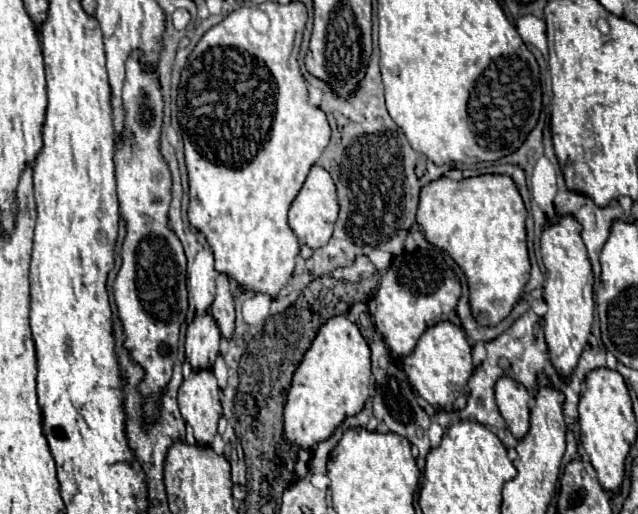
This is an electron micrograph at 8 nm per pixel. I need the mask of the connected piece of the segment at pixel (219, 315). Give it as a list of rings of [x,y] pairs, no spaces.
[[[218,274],[216,278],[216,300],[210,312],[220,328],[220,338],[230,340],[234,332],[234,300],[228,290],[228,276],[224,274]]]

